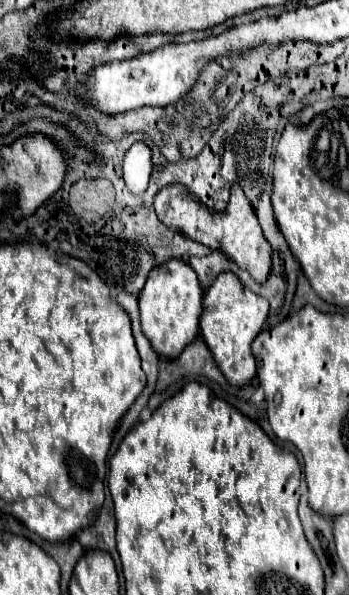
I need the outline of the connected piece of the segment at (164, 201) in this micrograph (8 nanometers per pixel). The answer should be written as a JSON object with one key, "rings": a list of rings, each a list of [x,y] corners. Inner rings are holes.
{"rings":[[[169,185],[163,187],[155,197],[155,213],[161,219],[161,223],[165,223],[167,227],[175,227],[181,233],[185,233],[189,239],[209,249],[221,251],[231,261],[235,261],[241,269],[249,271],[257,283],[265,283],[271,271],[271,245],[263,237],[257,215],[239,185],[231,187],[231,201],[223,213],[203,207],[197,201],[197,197],[189,193],[183,185]]]}

